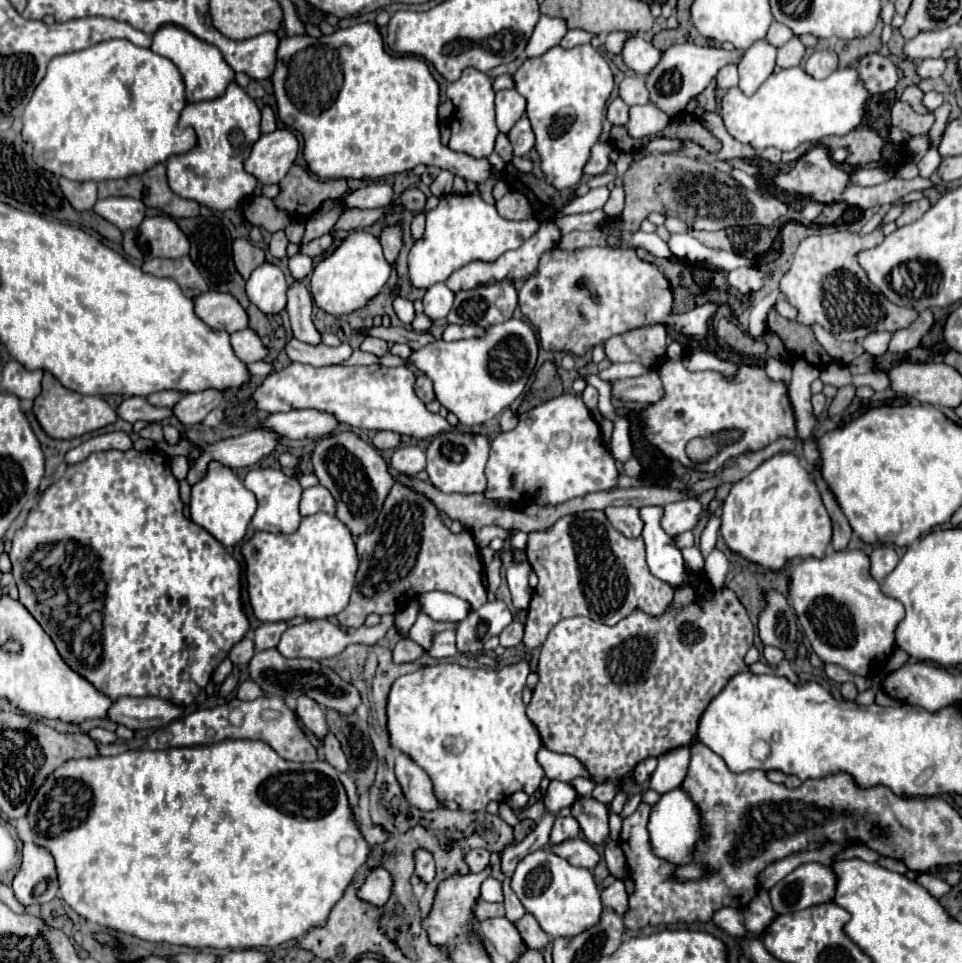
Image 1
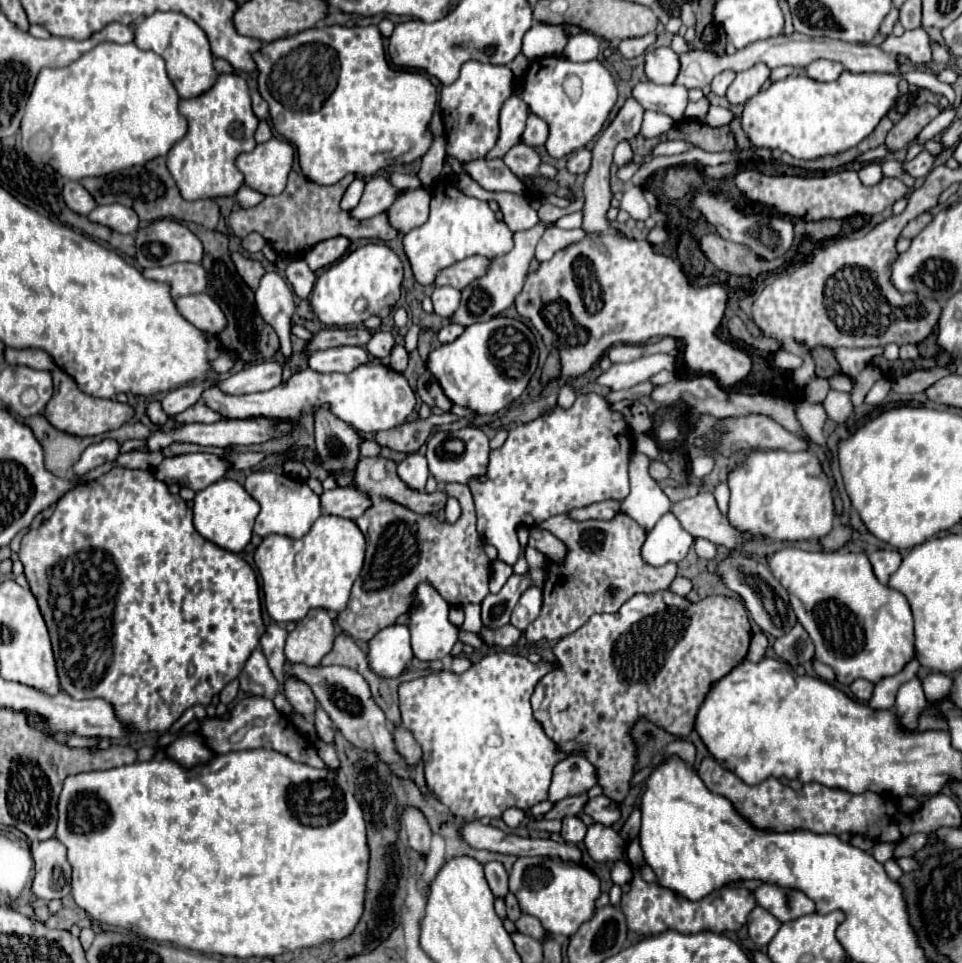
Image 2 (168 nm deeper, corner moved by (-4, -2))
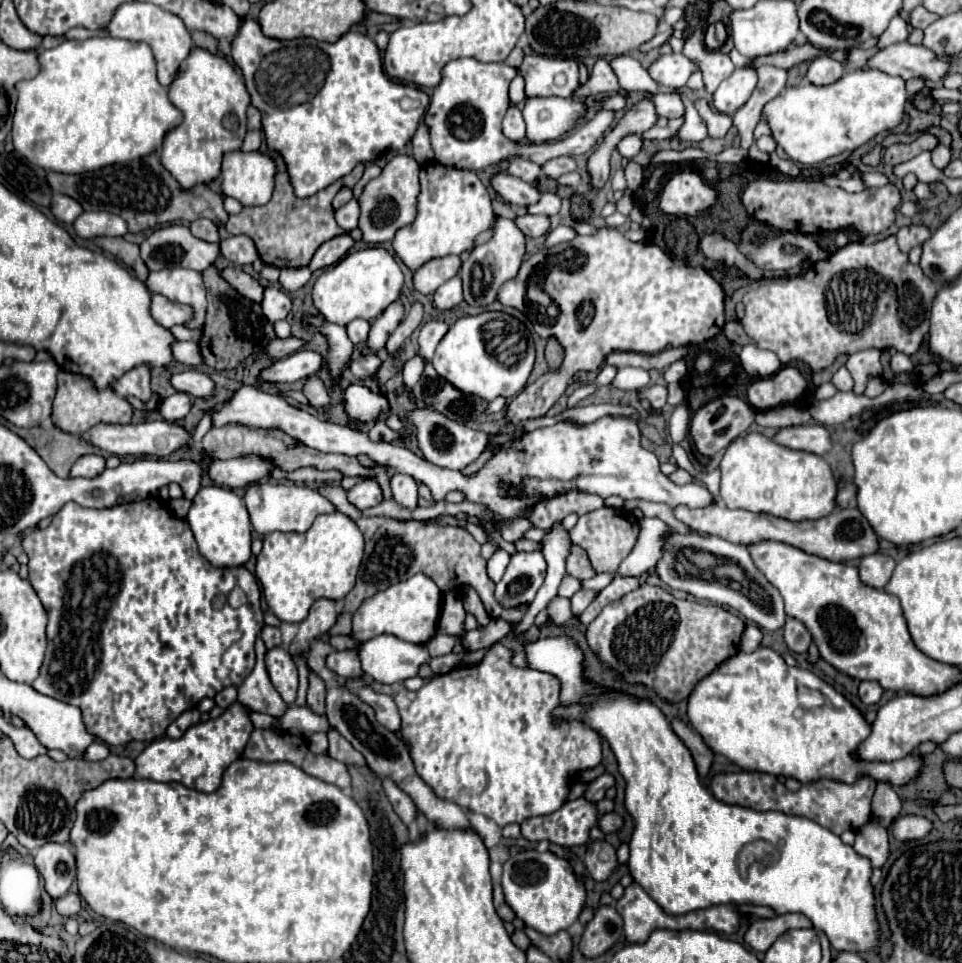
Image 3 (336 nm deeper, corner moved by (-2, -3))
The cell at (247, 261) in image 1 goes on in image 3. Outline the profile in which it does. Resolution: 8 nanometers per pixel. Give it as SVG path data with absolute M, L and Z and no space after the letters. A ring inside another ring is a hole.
M227 266L223 270L223 278L245 298L253 300L253 302L261 302L263 300L263 286L259 284L259 280L255 280L251 274L247 274L243 268L239 266Z

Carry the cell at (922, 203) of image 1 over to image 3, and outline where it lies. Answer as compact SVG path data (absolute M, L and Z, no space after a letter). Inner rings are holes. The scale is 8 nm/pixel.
M923 224L903 226L903 228L897 232L897 242L899 242L901 252L909 252L913 246L923 244L929 236L931 236L931 232L929 232L929 228L923 226Z

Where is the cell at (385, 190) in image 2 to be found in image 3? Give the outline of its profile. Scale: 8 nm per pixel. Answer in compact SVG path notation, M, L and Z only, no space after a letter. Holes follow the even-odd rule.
M353 198L351 202L347 202L345 206L341 206L341 208L335 212L335 218L337 218L337 224L339 224L343 230L349 232L349 230L357 228L359 214L361 214L361 208L357 206L357 200Z

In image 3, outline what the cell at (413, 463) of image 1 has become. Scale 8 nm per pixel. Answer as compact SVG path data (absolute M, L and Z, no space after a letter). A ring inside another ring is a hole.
M393 474L391 490L393 490L393 500L397 500L401 506L407 506L407 508L417 506L417 482L413 476Z

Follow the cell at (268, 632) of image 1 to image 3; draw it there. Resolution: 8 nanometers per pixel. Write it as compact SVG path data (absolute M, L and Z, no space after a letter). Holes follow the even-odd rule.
M265 626L265 628L261 630L261 638L263 638L267 650L273 650L273 648L277 648L277 646L283 646L283 640L281 640L281 632L279 632L279 628Z

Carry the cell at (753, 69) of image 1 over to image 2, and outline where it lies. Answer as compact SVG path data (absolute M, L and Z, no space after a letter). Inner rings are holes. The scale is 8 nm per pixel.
M755 65L751 69L747 69L747 71L737 73L735 81L727 89L725 99L731 105L743 105L743 103L747 103L753 95L759 93L761 85L765 81L769 81L769 73L771 73L771 69L767 69L767 65Z

